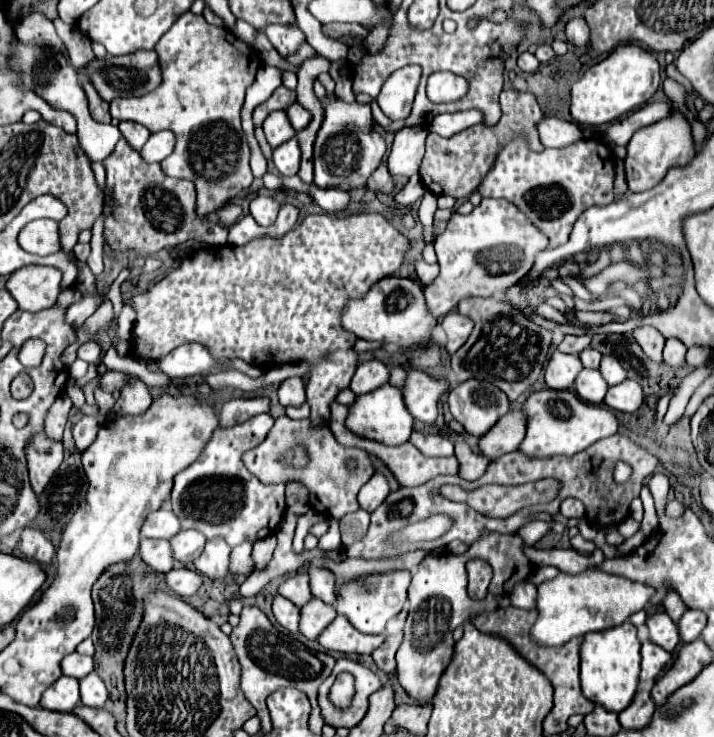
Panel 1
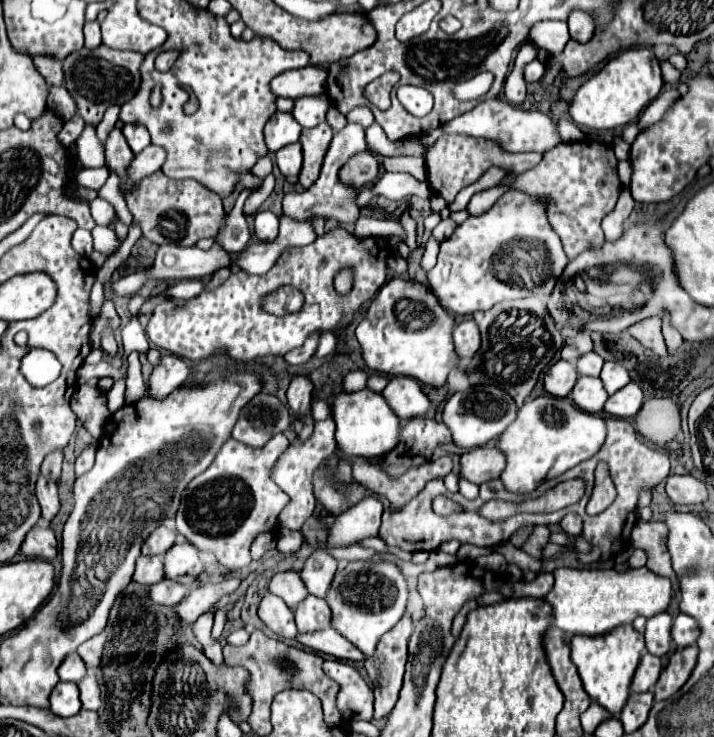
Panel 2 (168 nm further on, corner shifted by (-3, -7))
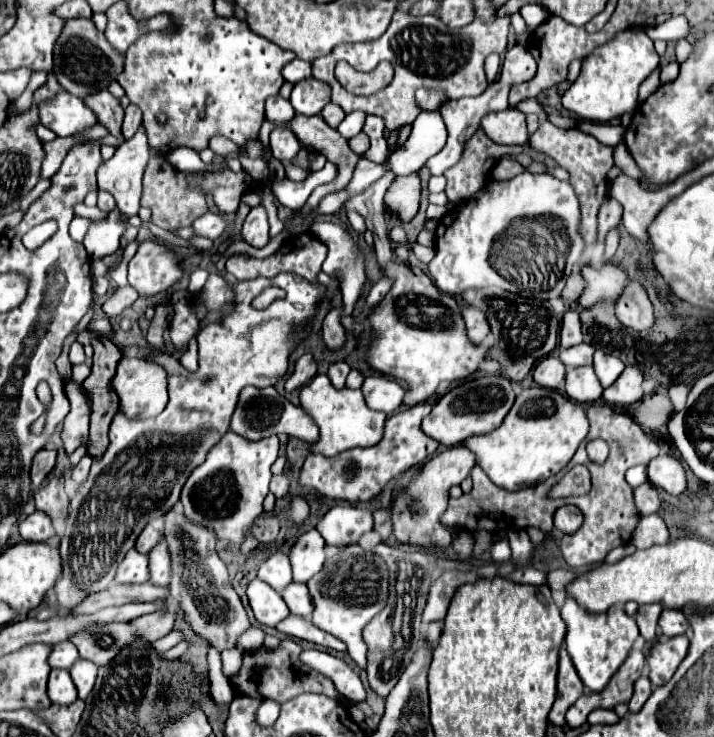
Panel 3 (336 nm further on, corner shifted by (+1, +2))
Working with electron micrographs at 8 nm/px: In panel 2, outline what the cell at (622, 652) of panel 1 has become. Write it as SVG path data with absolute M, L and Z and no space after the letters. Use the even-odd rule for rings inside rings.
M619 626L617 630L611 630L609 634L597 638L571 638L571 658L579 668L585 692L593 702L601 704L613 716L619 716L631 694L631 680L643 652L645 638L633 626Z

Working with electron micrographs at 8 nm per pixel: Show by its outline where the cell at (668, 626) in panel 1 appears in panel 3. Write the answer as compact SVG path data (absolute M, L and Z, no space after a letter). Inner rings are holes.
M641 605L637 609L635 621L637 621L641 637L645 641L653 641L657 637L657 621L659 621L661 611L663 611L661 605Z

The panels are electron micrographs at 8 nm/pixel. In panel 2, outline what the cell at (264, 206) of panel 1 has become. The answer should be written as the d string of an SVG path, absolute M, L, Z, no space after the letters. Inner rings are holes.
M259 210L255 214L255 234L263 242L273 242L279 234L279 218L271 210Z

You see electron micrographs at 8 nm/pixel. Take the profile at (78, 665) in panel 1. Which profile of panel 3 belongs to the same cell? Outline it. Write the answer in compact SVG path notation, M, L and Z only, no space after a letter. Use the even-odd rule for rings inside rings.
M61 641L57 645L51 645L51 653L49 653L49 659L47 663L53 667L53 669L69 669L75 661L79 659L79 653L77 649L71 645L71 641Z

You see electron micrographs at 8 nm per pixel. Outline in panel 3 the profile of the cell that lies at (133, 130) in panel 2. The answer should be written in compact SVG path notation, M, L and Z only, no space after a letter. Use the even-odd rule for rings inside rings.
M129 105L125 109L125 119L123 119L123 127L121 127L121 133L125 139L133 137L135 131L139 129L141 125L141 109L137 105Z

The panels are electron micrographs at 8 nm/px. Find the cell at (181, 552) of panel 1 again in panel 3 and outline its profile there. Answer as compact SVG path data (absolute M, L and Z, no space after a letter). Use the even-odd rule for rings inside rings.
M165 541L157 543L153 551L149 553L149 581L157 587L167 587L169 585L169 551Z

